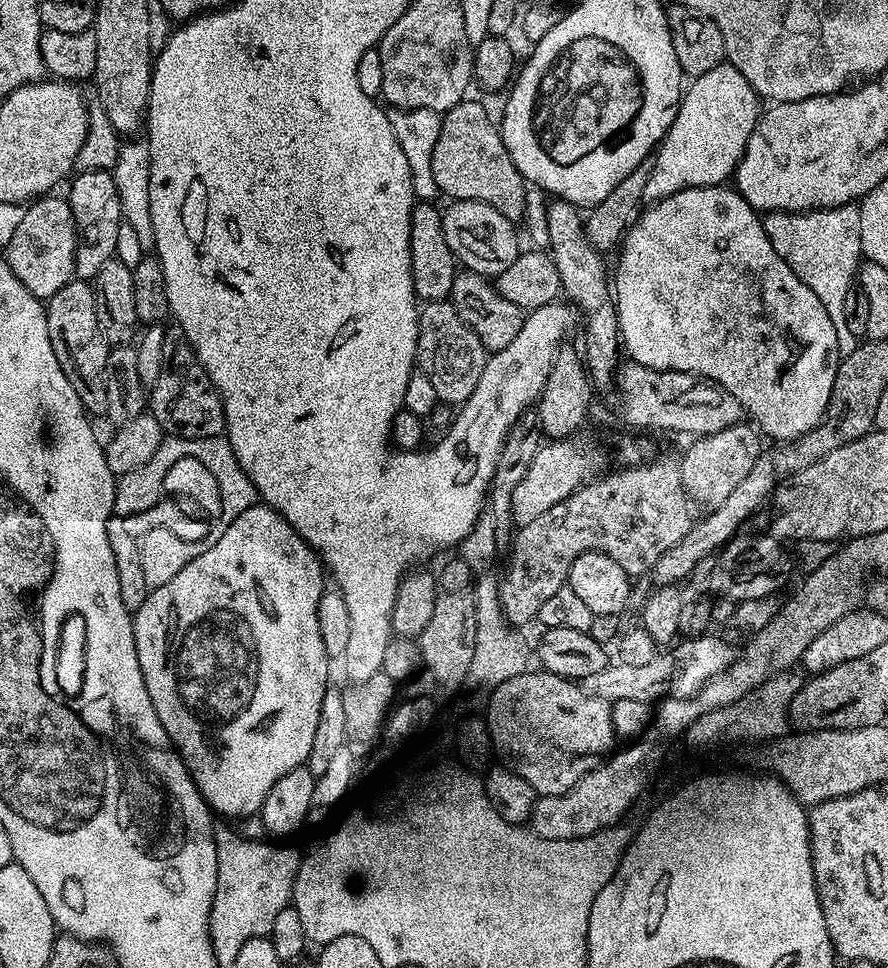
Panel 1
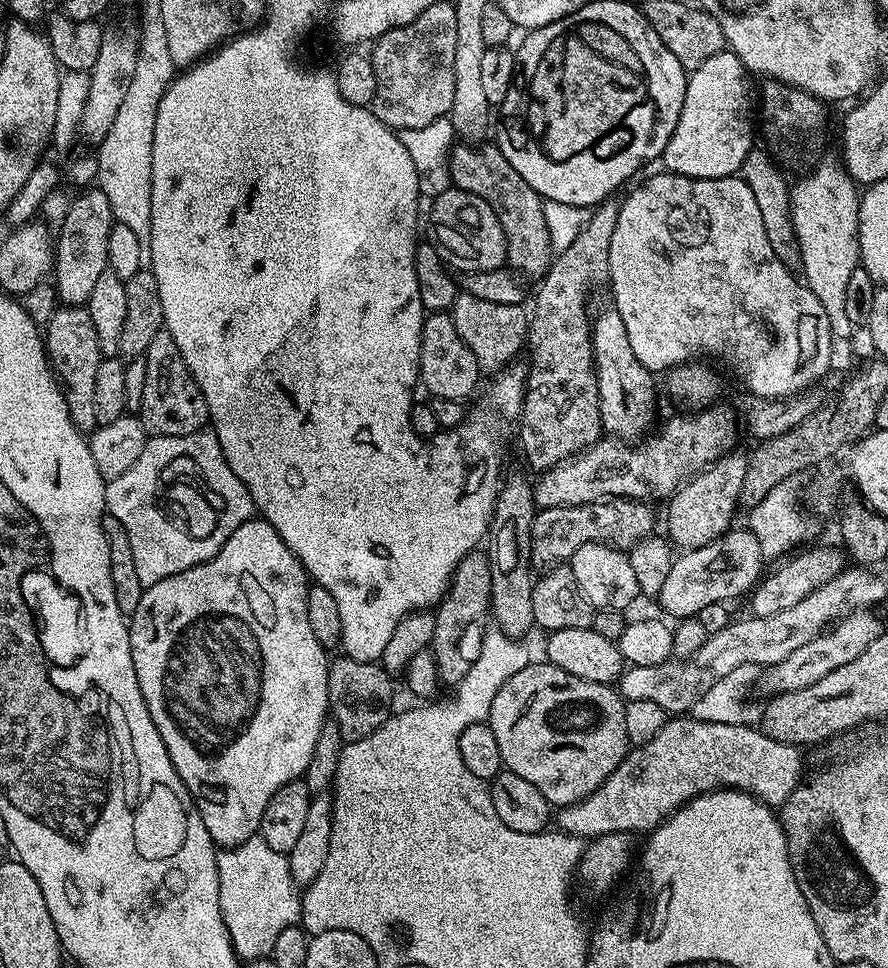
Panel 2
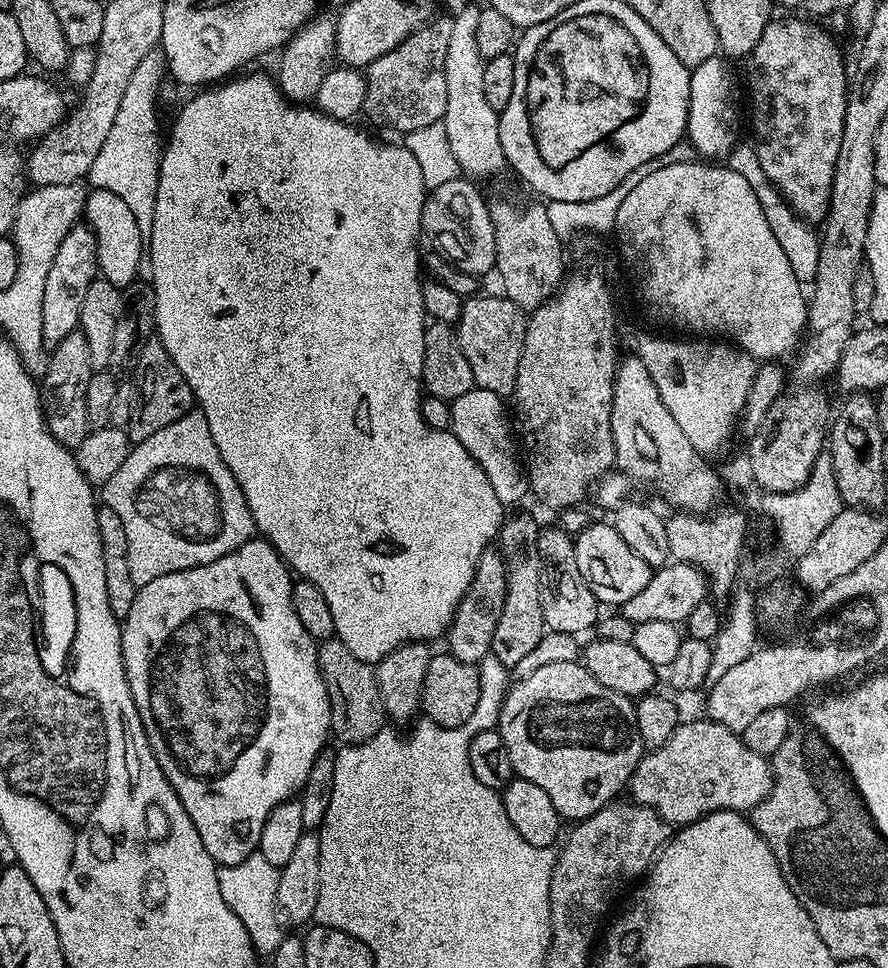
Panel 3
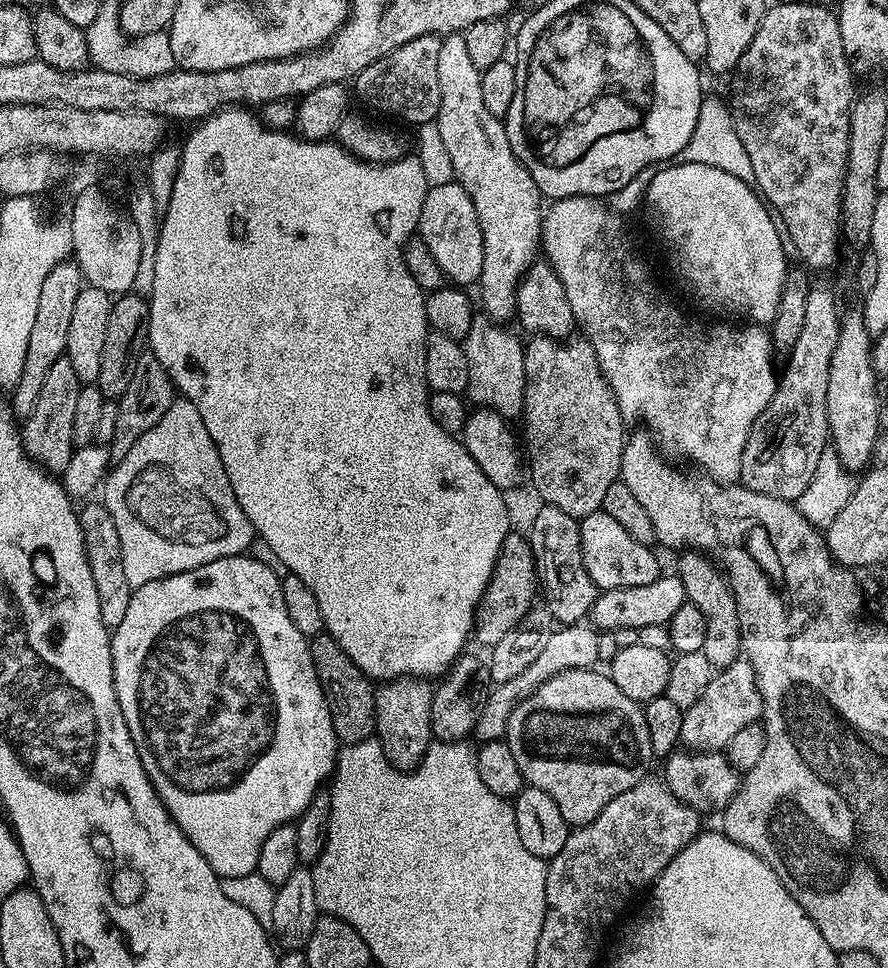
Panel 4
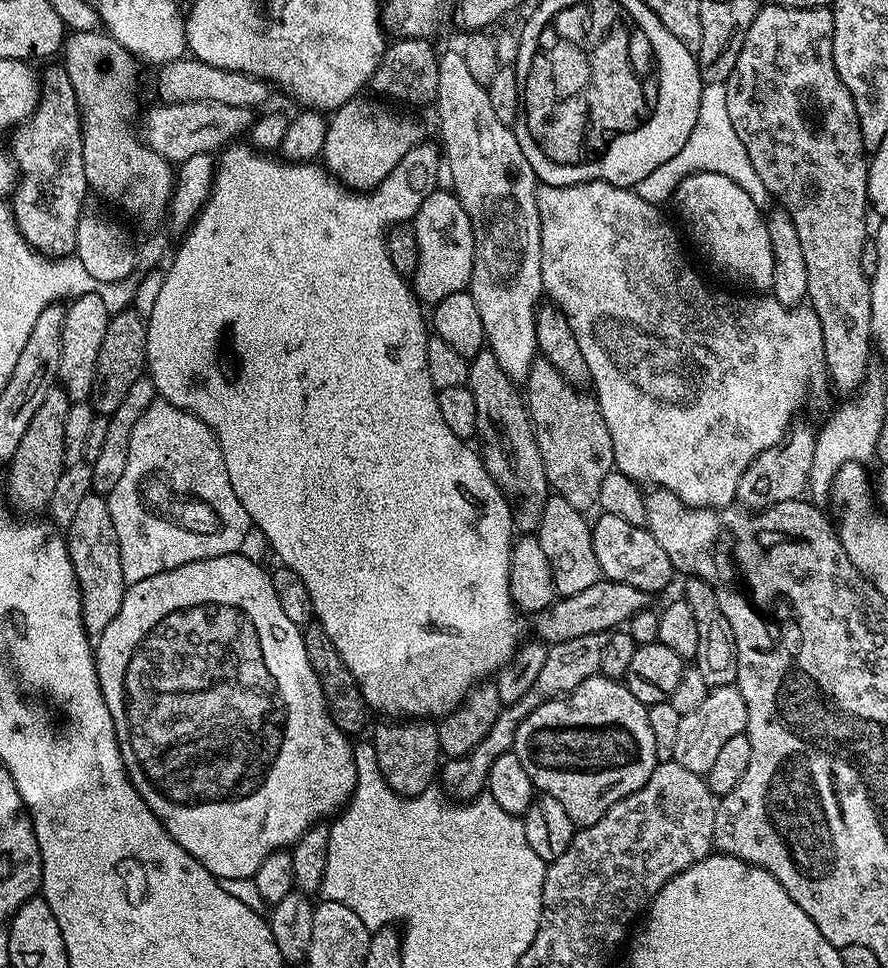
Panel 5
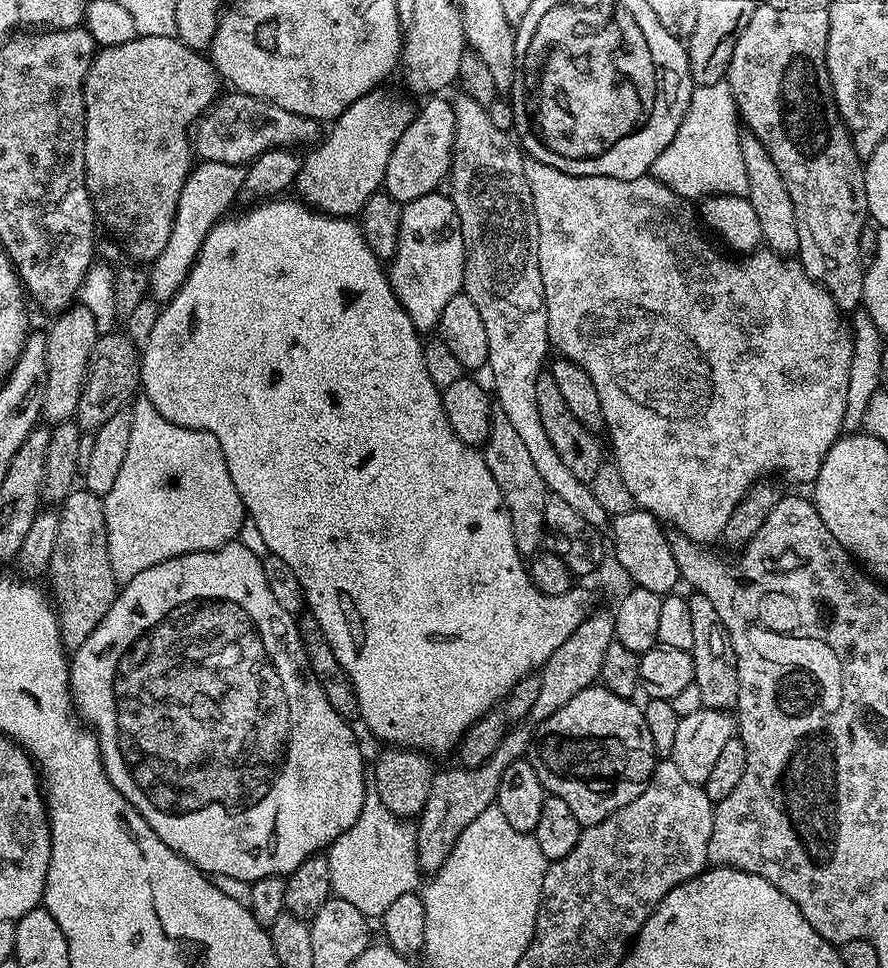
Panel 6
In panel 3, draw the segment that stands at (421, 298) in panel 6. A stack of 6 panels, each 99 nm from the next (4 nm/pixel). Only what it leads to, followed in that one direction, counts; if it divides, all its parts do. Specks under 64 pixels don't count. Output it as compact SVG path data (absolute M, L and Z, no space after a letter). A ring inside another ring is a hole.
M459 178L431 189L425 195L418 224L427 239L429 236L436 240L435 251L458 266L458 270L466 270L466 274L480 278L483 272L491 273L495 269L496 239L488 200L475 186L471 179Z

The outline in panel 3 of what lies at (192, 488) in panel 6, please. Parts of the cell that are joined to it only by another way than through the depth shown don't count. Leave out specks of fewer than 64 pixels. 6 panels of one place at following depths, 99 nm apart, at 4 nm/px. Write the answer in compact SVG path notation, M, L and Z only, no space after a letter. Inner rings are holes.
M199 410L187 412L178 422L170 422L170 426L162 426L158 434L150 434L142 442L132 444L128 449L126 462L118 466L114 478L102 485L103 507L114 510L118 518L122 518L122 527L126 529L126 554L130 562L130 578L134 578L137 588L146 586L146 582L154 582L154 578L162 578L162 574L174 574L182 570L197 568L203 564L215 564L218 558L231 556L235 548L242 548L248 541L257 535L256 523L250 514L250 506L246 506L246 498L226 462L222 462L222 454L218 446L214 446L214 438L210 438L210 426L206 426L204 413ZM162 464L186 464L196 466L200 470L206 470L210 478L216 482L216 486L226 492L226 488L232 488L232 500L224 498L230 504L230 510L240 510L240 516L232 516L232 540L216 540L214 544L200 544L200 546L178 546L178 528L170 526L170 516L162 520L148 520L152 516L142 516L132 506L132 496L138 488L138 484L144 480L148 472L152 472L156 466ZM104 492L104 496L103 496ZM168 520L168 522L166 522ZM234 532L236 540L234 540Z

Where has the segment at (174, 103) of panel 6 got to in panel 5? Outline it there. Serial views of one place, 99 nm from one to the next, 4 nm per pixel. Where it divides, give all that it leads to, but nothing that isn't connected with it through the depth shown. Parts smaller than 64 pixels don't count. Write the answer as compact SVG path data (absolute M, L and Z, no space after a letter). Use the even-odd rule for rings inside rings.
M104 30L73 32L62 44L62 66L76 91L82 121L82 166L86 170L86 182L108 204L121 208L136 220L145 220L148 226L156 226L169 211L174 185L174 168L162 154L148 147L139 135L132 133L130 122L136 116L136 64L137 57L123 48Z

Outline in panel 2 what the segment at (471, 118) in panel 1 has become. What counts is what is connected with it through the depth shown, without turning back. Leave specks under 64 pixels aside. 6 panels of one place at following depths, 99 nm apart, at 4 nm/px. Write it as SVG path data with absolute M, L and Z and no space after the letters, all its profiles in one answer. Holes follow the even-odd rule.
M460 142L449 154L451 187L461 188L486 202L494 210L506 238L507 267L525 278L542 278L552 265L554 253L550 242L550 229L546 226L544 200L506 162L506 154L492 142Z

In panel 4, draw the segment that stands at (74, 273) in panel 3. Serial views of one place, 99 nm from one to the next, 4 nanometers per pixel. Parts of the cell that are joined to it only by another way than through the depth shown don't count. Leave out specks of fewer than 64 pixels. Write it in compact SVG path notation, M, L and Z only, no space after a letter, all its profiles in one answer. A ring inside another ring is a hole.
M72 258L54 266L54 270L46 274L46 282L42 282L42 291L38 293L38 314L34 317L30 342L26 346L26 370L22 370L22 378L10 392L10 407L17 417L23 418L30 414L38 394L42 391L42 382L46 382L46 370L50 370L50 366L54 366L54 362L58 362L65 355L74 305L85 284L80 268Z

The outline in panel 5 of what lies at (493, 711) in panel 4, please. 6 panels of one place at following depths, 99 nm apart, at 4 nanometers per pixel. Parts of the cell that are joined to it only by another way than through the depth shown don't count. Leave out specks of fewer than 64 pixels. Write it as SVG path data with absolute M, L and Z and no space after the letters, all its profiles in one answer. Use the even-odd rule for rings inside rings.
M582 634L582 638L551 645L546 654L546 662L542 665L542 674L538 674L534 686L530 686L530 690L526 690L526 694L522 694L518 702L501 707L494 726L486 730L486 738L482 738L482 742L478 742L478 746L474 746L470 754L454 756L443 761L438 773L443 791L460 802L474 800L481 795L488 787L488 775L490 766L494 766L494 758L512 751L514 734L518 734L518 726L522 726L524 719L534 710L538 710L538 706L542 706L548 700L555 700L557 696L568 695L578 686L582 686L586 678L599 673L604 642L605 637L601 634Z

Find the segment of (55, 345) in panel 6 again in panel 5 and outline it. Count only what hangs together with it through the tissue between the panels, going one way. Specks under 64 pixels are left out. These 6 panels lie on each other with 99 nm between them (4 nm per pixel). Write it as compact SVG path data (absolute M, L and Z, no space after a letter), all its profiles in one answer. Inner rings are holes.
M99 291L75 297L64 309L62 322L62 358L59 383L72 402L84 402L93 395L96 386L98 350L102 350L102 338L106 338L106 326L110 313Z

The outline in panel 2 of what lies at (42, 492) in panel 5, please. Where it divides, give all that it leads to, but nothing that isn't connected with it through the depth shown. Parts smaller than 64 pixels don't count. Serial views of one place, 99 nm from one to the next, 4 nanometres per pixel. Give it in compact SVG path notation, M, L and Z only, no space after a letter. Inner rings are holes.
M60 306L48 319L42 337L48 354L48 363L58 377L70 410L74 426L82 433L91 434L98 425L94 414L94 377L98 374L101 362L98 334L94 334L94 322L84 306Z

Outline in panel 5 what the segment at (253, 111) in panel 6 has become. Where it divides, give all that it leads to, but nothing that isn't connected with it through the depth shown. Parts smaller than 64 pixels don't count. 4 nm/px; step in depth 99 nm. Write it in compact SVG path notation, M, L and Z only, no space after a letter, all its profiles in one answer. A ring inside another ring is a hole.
M186 102L185 104L161 103L161 108L154 108L144 116L144 132L142 139L148 147L154 149L169 162L181 162L194 154L216 154L239 141L247 133L254 121L253 109L242 106L226 106L223 102Z

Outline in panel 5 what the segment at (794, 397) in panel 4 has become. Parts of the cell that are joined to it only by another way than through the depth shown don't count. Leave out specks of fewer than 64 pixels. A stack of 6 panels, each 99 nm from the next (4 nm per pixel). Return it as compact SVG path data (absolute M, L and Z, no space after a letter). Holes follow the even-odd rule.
M793 423L779 442L770 446L770 450L762 450L762 454L758 454L758 458L754 458L750 466L746 466L746 474L742 474L736 491L736 500L745 509L769 508L778 502L798 500L805 495L809 487L811 468L816 464L817 433L810 425L800 423Z

